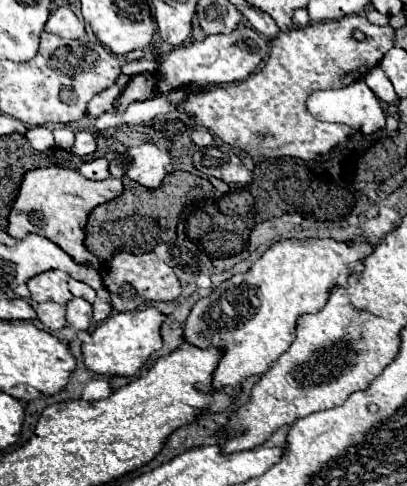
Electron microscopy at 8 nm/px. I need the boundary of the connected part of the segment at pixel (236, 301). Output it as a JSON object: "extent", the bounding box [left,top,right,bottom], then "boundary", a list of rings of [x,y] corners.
{"extent":[184,240,372,388],"boundary":[[[280,240],[248,272],[234,274],[214,288],[210,296],[198,300],[186,320],[184,338],[200,348],[218,346],[224,350],[212,384],[216,388],[234,388],[252,374],[264,374],[294,342],[298,318],[320,312],[334,288],[348,286],[348,278],[364,270],[364,260],[372,250],[372,244],[354,240]]]}

